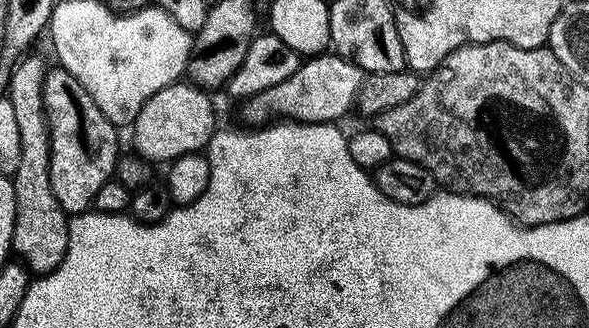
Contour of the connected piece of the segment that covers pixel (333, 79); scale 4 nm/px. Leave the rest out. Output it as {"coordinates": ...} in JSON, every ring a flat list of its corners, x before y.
{"coordinates":[[338,55,329,56,306,60,291,79,246,100,243,107,246,119,253,124,250,126,265,127,278,119,302,125,331,125,341,123,349,112,354,112,358,108,367,74,350,60]]}

